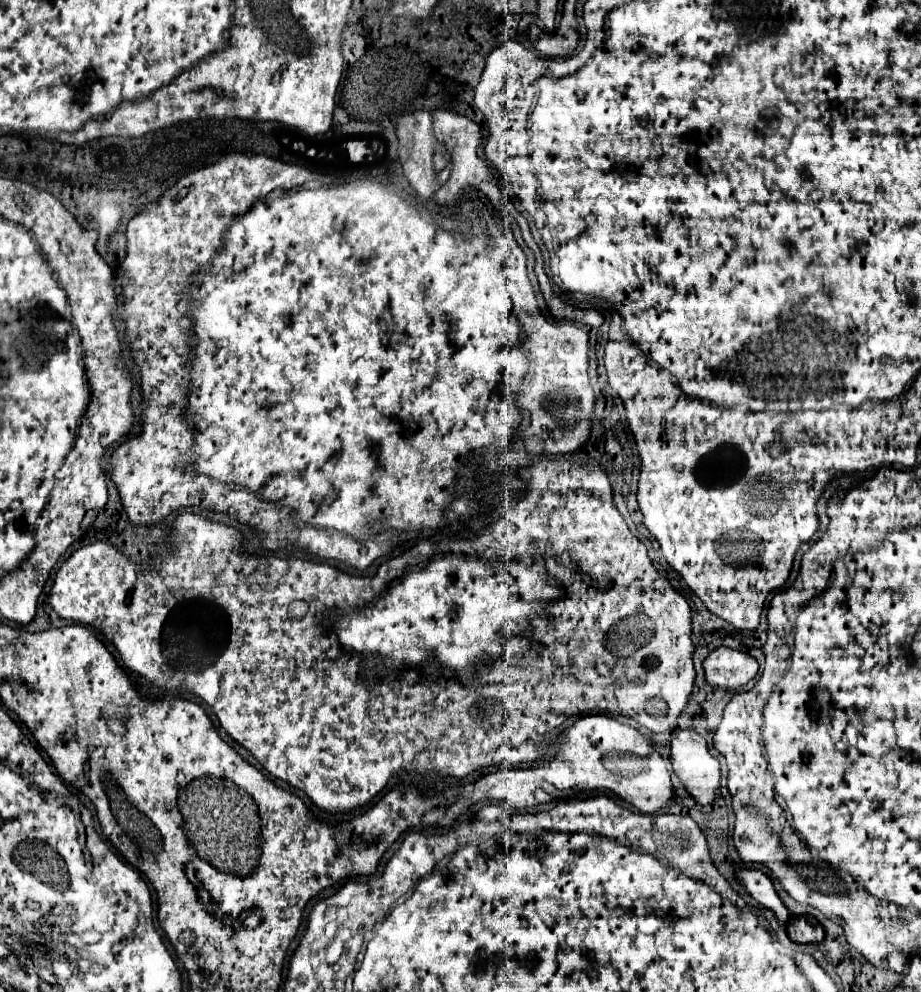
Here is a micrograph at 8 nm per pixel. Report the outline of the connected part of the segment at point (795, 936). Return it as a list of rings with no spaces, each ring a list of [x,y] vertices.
[[[810,914],[792,916],[792,922],[788,922],[786,932],[788,932],[790,940],[794,940],[798,944],[818,944],[824,940],[824,930],[822,930],[820,922]]]

